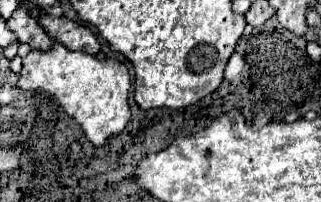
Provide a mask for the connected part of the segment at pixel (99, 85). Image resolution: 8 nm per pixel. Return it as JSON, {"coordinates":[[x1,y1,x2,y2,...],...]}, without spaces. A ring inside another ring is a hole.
{"coordinates":[[53,41,49,51,31,49,29,55,23,57,23,69,17,85,21,89,41,89,51,93,63,105,67,115,83,127,85,135,95,147,101,147,107,137,121,133,131,119,127,103,131,77,127,67,113,57,97,59,95,55,77,53,59,41]]}

